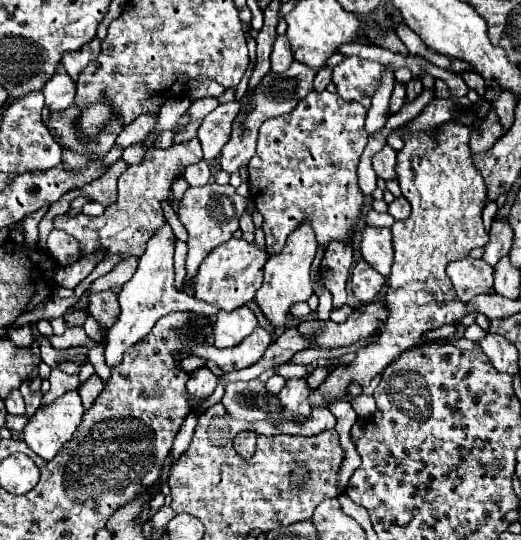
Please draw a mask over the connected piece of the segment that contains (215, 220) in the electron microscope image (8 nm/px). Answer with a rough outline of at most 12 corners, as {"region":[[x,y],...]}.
{"region":[[226,184],[190,188],[184,290],[204,256],[238,230],[250,198]]}

